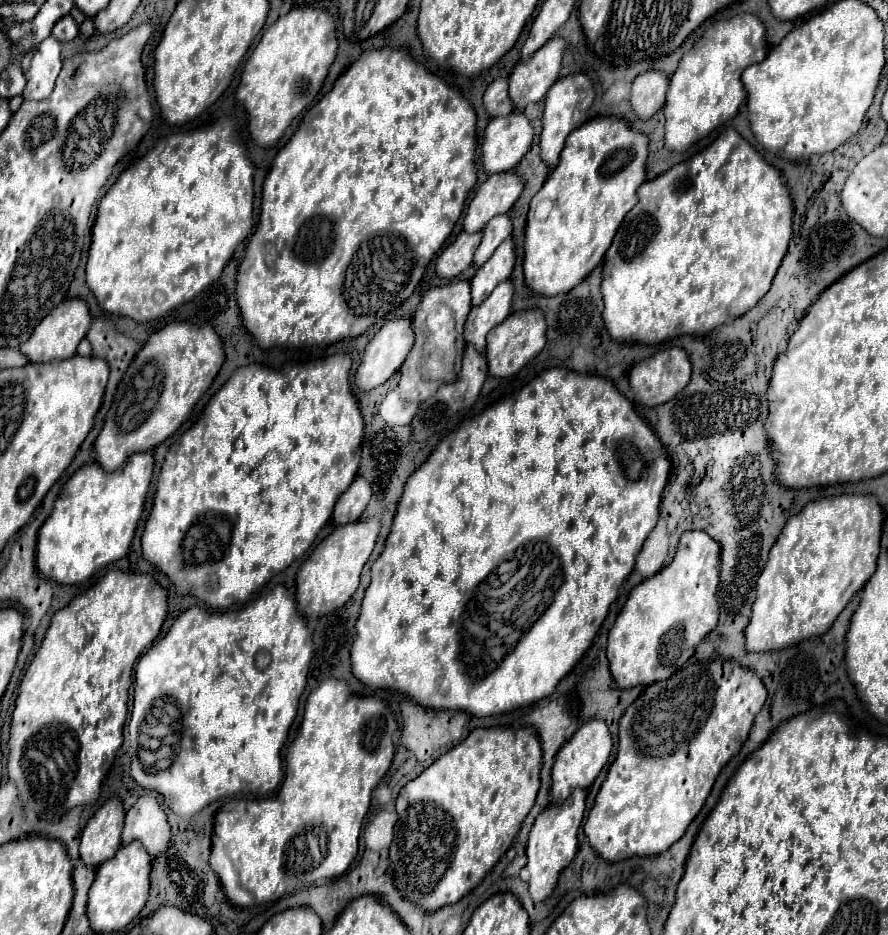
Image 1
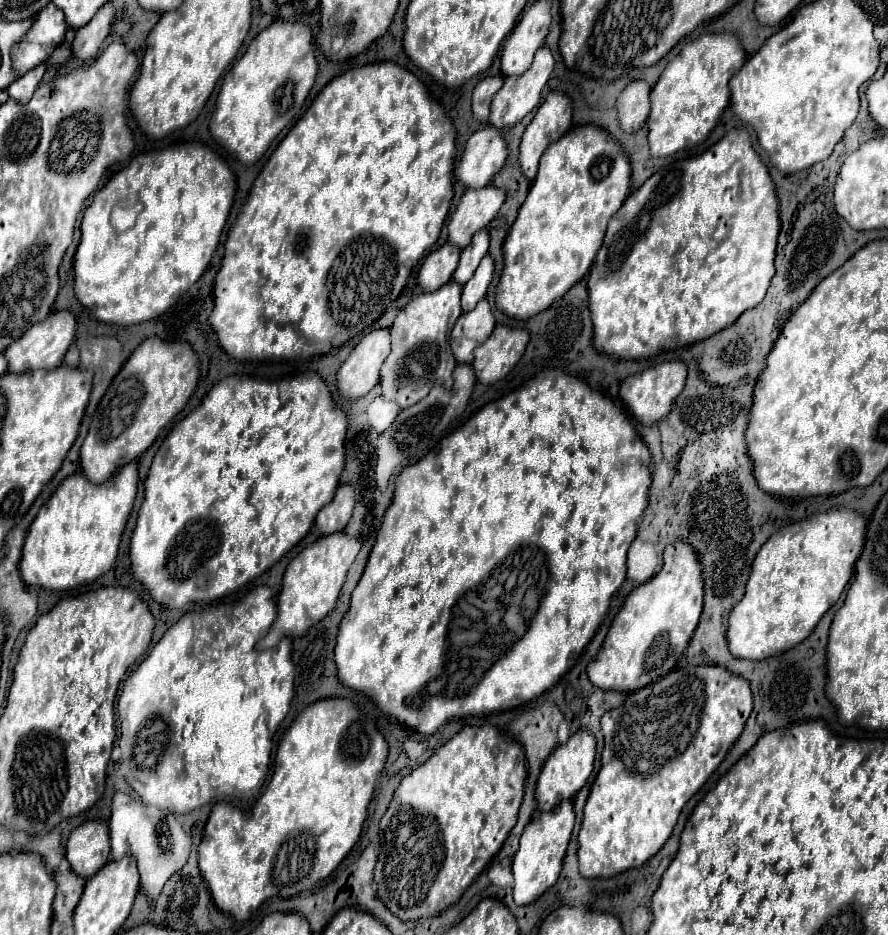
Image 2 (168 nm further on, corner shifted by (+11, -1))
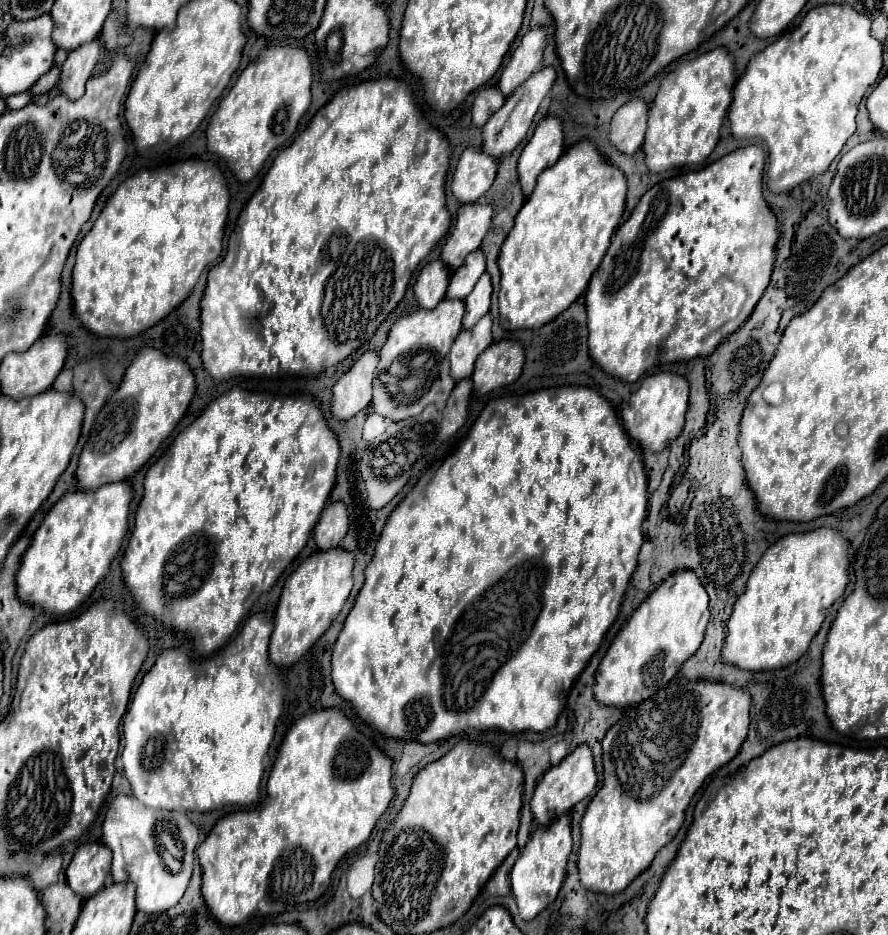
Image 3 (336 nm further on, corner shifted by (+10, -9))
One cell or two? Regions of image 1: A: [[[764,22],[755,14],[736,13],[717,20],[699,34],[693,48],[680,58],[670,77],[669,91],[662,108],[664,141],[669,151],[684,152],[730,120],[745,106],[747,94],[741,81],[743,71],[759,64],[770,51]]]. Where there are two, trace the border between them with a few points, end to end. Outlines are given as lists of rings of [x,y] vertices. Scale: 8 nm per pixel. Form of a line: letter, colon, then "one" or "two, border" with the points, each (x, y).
A: one

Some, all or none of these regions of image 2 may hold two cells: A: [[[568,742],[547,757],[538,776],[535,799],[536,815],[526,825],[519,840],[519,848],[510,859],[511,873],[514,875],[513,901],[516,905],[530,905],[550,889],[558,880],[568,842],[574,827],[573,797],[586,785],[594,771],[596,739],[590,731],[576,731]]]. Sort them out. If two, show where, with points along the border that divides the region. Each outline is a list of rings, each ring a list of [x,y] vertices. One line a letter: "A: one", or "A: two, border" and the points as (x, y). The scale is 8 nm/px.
A: two, border (571, 800), (565, 798), (553, 808), (538, 812)

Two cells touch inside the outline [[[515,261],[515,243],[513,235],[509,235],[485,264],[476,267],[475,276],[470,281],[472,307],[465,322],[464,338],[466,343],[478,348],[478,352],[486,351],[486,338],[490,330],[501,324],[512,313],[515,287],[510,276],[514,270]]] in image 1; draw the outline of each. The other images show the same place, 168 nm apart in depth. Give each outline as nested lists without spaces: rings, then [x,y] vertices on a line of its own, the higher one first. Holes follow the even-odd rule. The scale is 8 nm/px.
[[[509,235],[485,264],[476,267],[475,276],[470,281],[472,305],[479,306],[482,304],[499,282],[510,279],[515,261],[515,243],[513,235]]]
[[[505,279],[497,284],[482,304],[472,305],[464,327],[466,343],[473,344],[478,352],[486,351],[486,338],[490,330],[512,313],[514,292],[512,280]]]

